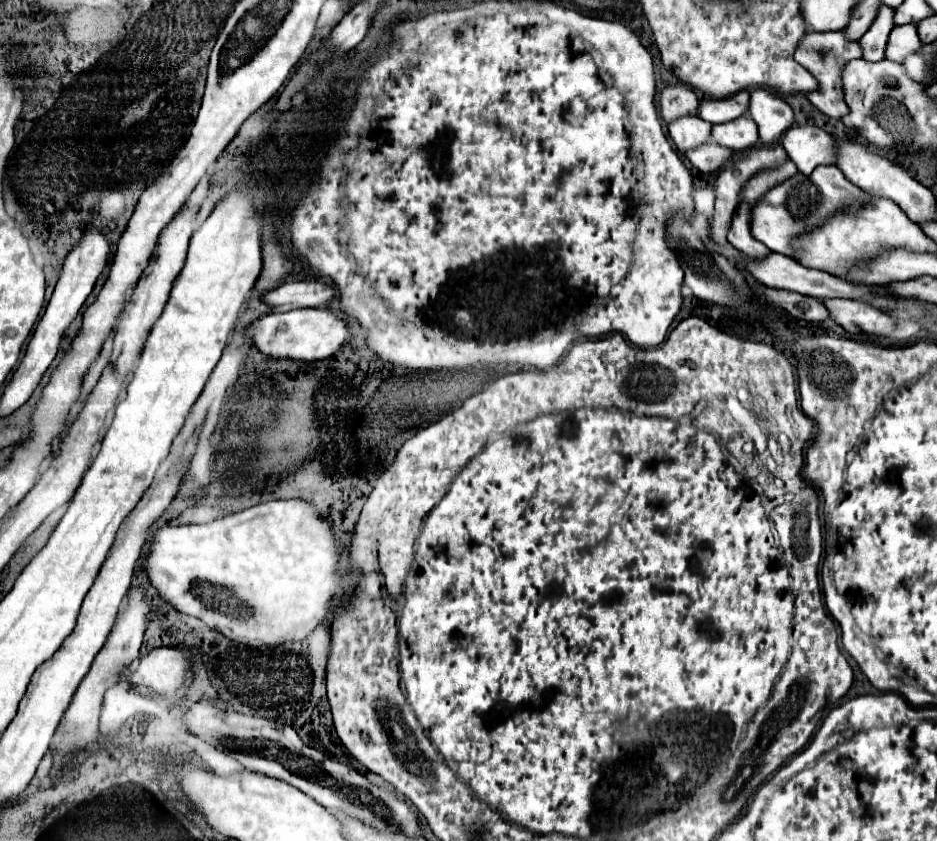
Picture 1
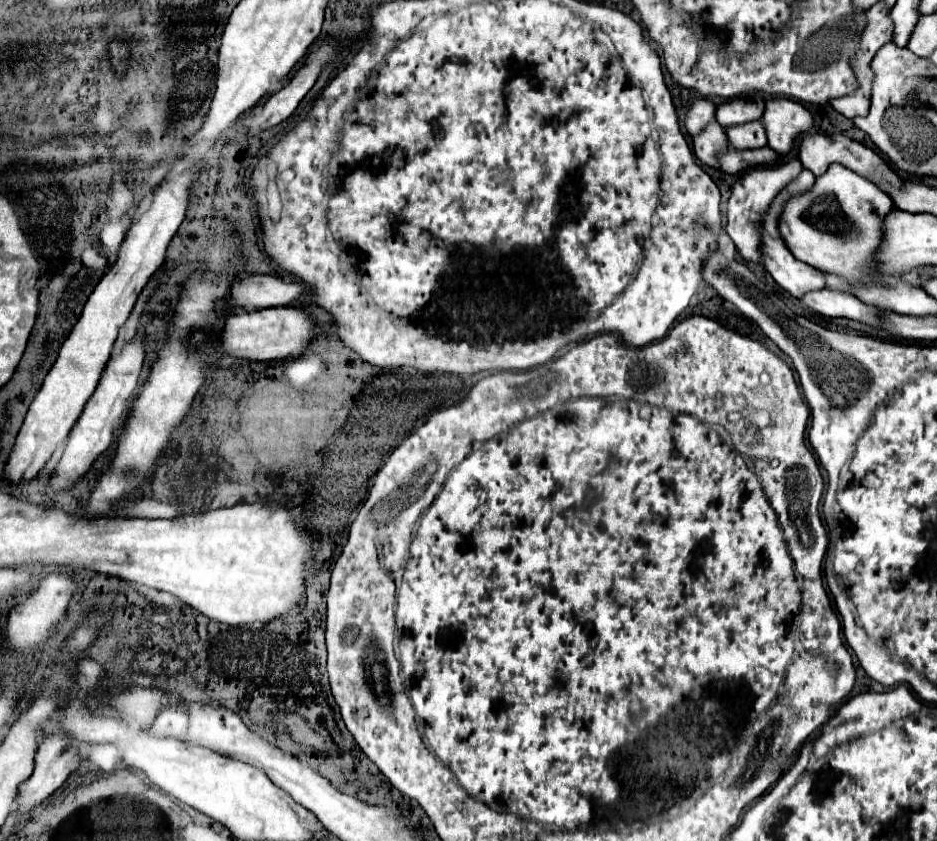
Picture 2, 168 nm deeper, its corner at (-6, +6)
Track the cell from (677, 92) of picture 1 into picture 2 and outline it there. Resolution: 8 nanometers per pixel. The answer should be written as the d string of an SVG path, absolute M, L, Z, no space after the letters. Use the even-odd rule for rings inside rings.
M694 99L686 111L684 127L690 135L700 133L712 119L714 119L714 109L716 105L708 99Z

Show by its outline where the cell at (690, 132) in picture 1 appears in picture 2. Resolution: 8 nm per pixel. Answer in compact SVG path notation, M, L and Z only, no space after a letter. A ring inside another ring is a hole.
M710 121L698 135L692 135L692 147L694 147L696 157L702 163L706 163L710 167L716 167L714 159L712 159L714 153L720 153L722 147L728 147L724 127L718 125L716 121Z

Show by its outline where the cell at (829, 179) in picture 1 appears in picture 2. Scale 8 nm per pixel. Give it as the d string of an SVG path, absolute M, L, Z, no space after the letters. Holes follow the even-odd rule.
M832 163L824 175L816 177L810 191L786 201L780 213L780 235L796 259L820 271L838 273L840 277L850 277L850 281L878 277L878 273L862 273L862 265L870 261L870 253L874 253L882 237L882 217L890 209L894 209L894 203L872 181Z

